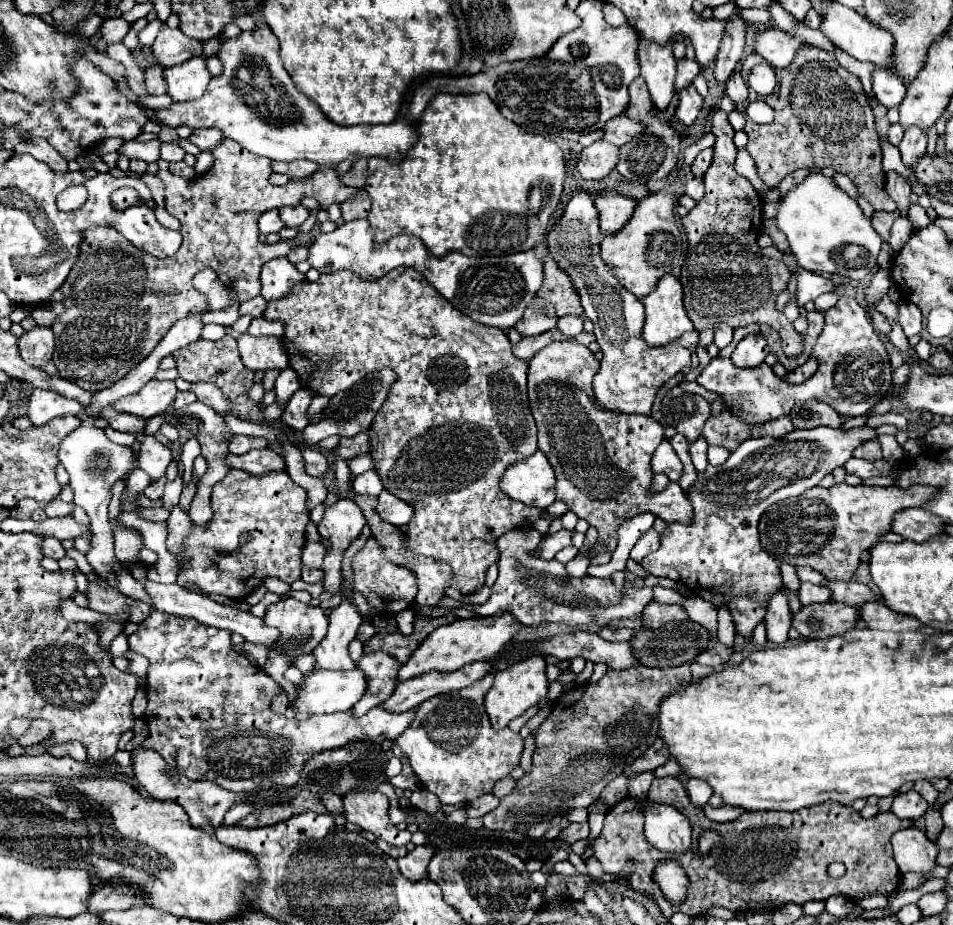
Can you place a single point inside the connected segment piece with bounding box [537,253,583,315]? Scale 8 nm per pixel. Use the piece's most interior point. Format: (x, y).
(557, 289)

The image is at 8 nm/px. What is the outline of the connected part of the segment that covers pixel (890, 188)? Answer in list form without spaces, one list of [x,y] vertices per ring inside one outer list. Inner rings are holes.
[[[887,173],[887,177],[885,177],[885,191],[897,203],[899,213],[907,215],[907,209],[911,205],[911,201],[909,201],[909,195],[911,195],[909,183],[901,175],[897,175],[897,173]]]

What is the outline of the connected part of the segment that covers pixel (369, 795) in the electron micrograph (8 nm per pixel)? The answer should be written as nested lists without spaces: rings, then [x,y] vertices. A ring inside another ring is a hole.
[[[373,791],[347,793],[343,797],[343,807],[349,823],[355,823],[377,839],[385,839],[389,845],[407,845],[411,841],[409,831],[401,831],[389,821],[387,795]]]

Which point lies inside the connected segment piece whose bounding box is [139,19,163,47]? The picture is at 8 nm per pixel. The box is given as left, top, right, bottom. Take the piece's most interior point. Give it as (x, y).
(147, 36)

